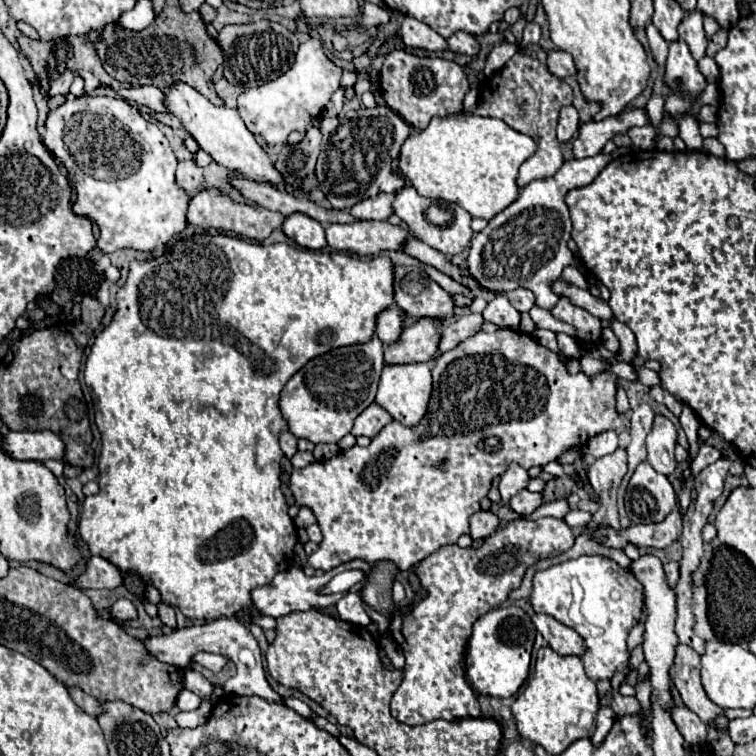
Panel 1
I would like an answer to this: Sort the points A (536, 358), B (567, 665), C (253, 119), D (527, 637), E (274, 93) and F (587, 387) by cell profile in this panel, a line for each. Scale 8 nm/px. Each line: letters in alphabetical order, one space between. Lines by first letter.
A F
B
C E
D

